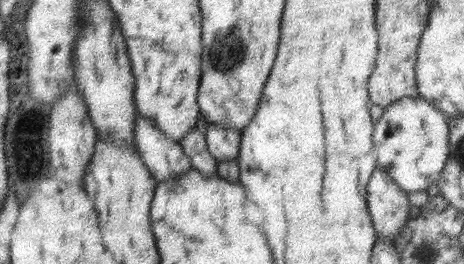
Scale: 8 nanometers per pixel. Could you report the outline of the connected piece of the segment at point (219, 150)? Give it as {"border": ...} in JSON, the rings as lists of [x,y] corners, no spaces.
{"border":[[[208,123],[205,139],[216,162],[238,160],[241,141],[241,132],[238,129]]]}

